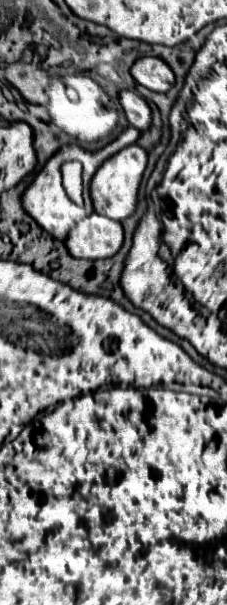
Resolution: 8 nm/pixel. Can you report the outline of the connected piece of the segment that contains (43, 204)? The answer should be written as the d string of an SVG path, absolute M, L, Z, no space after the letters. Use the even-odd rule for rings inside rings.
M126 128L112 144L108 144L106 148L102 148L102 150L98 150L98 152L86 152L86 150L78 148L78 146L66 146L64 150L60 150L58 154L54 154L54 156L48 160L48 164L34 176L32 184L28 186L28 190L26 190L24 196L22 196L24 210L26 210L46 232L50 232L54 238L58 238L58 240L64 242L64 240L70 236L72 226L84 218L84 208L76 206L76 204L68 198L68 194L64 192L64 188L62 188L60 166L62 166L64 162L70 162L70 160L82 162L82 164L84 164L84 178L86 178L86 182L90 184L90 180L92 180L92 176L96 174L98 166L102 166L102 162L106 162L106 158L110 158L112 154L118 154L118 152L120 152L122 148L126 148L126 146L136 144L138 138L140 138L140 130Z

